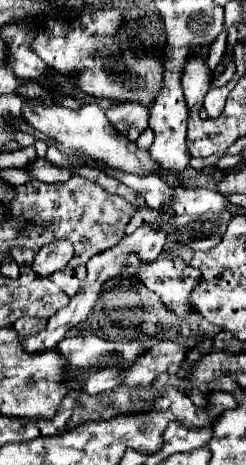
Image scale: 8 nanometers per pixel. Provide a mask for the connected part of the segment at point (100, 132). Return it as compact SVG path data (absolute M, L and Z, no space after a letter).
M25 103L21 109L21 117L29 127L41 131L43 135L53 137L59 145L63 145L63 149L69 149L69 147L83 149L91 159L99 157L99 161L103 161L105 165L109 165L113 169L121 169L125 173L155 173L157 175L155 163L151 161L149 153L141 151L135 143L127 141L127 137L119 137L119 133L115 133L113 125L107 121L105 111L95 103L83 105L83 109L79 109L79 113L63 109L61 105L45 107L45 105Z

